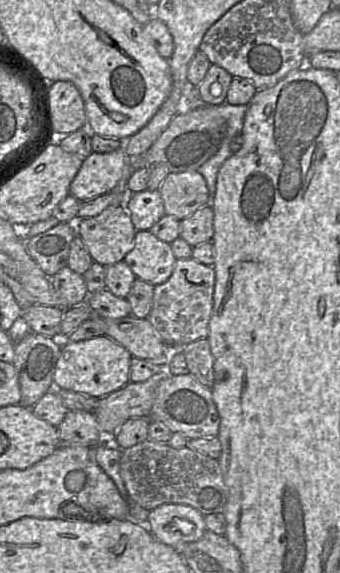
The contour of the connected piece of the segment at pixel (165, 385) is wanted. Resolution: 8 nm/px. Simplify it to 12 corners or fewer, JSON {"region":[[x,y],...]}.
{"region":[[165,375],[149,421],[188,439],[218,437],[212,389]]}

